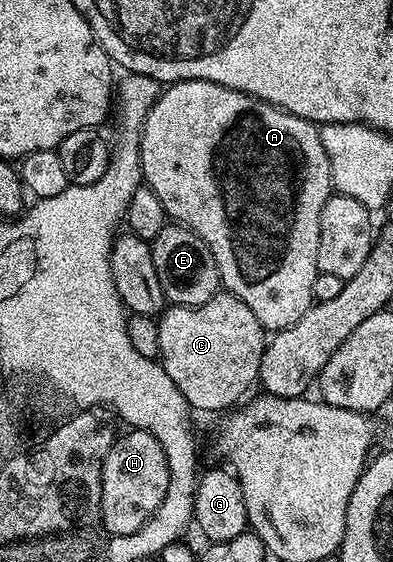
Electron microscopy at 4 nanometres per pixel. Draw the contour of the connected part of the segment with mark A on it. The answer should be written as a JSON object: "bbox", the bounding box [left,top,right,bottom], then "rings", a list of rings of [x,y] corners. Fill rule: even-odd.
{"bbox":[141,81,331,331],"rings":[[[174,81],[169,89],[160,94],[153,102],[149,113],[145,117],[145,124],[141,126],[141,176],[147,182],[148,188],[155,191],[155,195],[163,203],[166,214],[174,222],[186,225],[192,233],[197,233],[203,243],[211,251],[221,276],[222,286],[228,292],[236,295],[240,301],[251,307],[255,319],[267,331],[276,331],[291,327],[291,323],[299,323],[309,306],[314,304],[313,284],[319,272],[319,254],[321,252],[321,209],[327,198],[331,196],[331,174],[329,172],[329,157],[321,142],[318,126],[312,121],[297,117],[285,109],[278,109],[275,105],[268,105],[258,97],[251,97],[247,93],[240,93],[210,81]]]}

